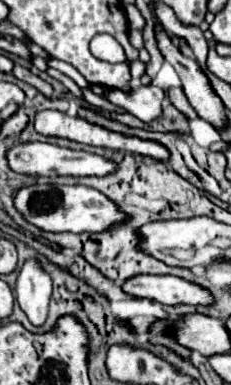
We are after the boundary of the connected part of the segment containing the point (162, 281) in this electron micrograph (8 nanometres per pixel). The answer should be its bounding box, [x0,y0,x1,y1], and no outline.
[123,274,215,306]

